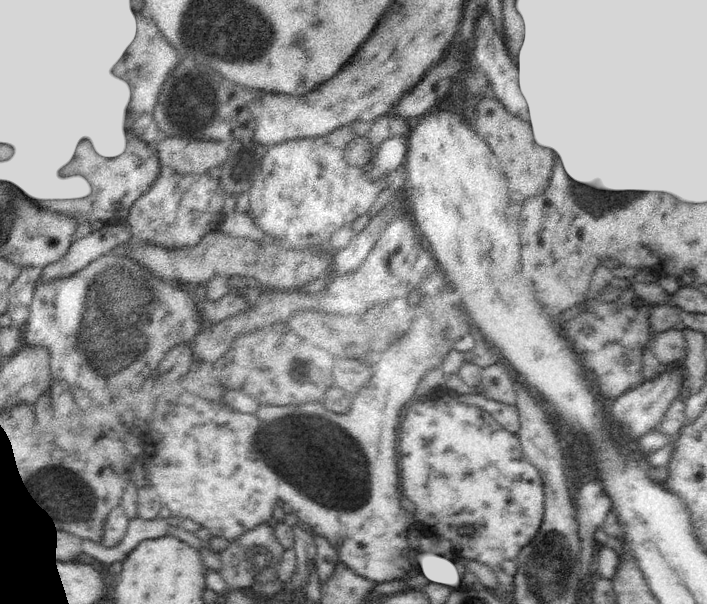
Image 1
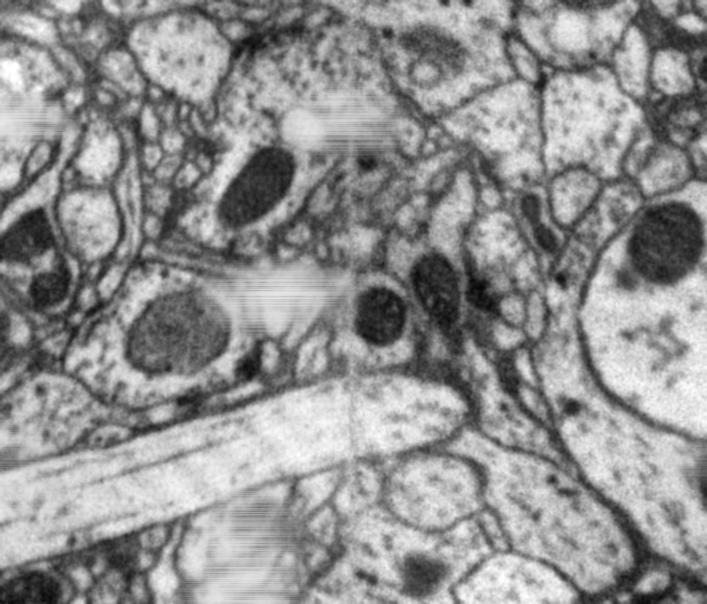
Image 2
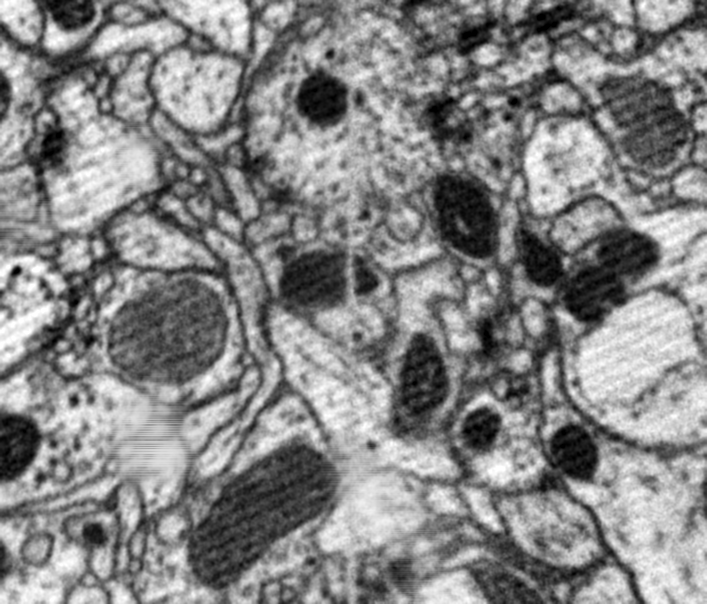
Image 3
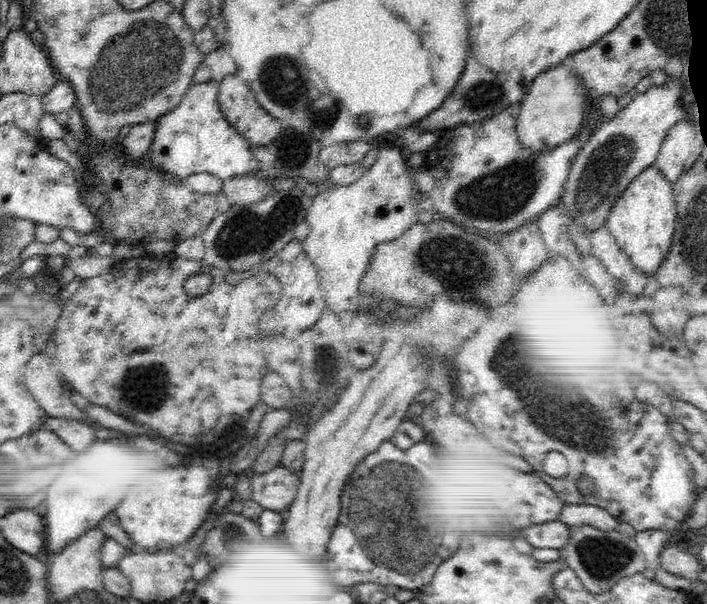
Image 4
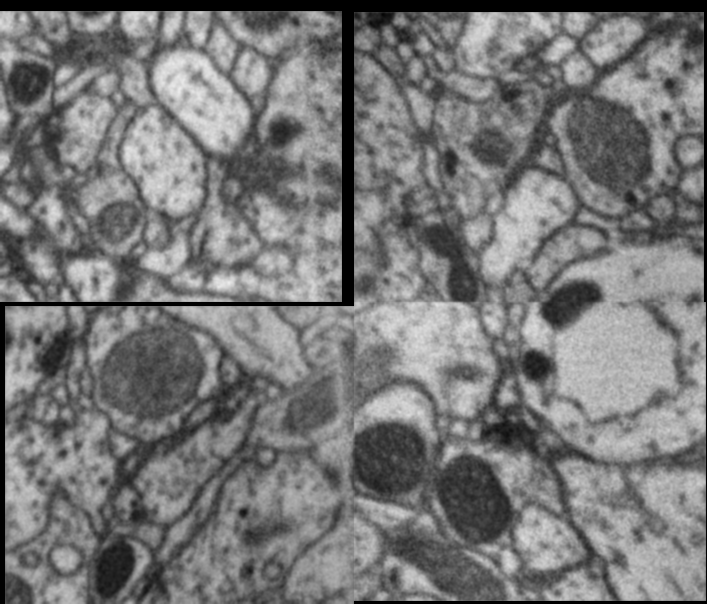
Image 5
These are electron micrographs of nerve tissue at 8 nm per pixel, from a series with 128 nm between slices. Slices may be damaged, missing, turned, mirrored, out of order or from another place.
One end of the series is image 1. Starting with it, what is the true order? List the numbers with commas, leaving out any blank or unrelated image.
1, 2, 3, 4, 5

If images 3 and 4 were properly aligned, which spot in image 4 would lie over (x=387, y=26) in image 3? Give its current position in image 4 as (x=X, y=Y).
(x=68, y=331)

